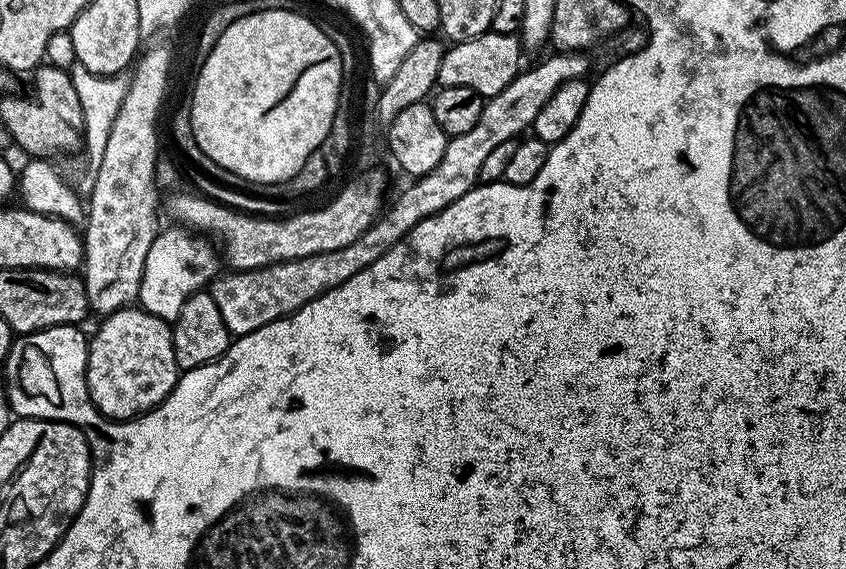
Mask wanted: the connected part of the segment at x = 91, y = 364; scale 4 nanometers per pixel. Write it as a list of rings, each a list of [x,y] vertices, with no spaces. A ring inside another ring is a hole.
[[[129,306],[111,312],[99,321],[100,329],[91,333],[88,341],[88,391],[91,407],[97,408],[101,417],[110,420],[130,420],[160,404],[172,392],[178,379],[178,369],[172,345],[169,321],[159,320],[139,306]]]

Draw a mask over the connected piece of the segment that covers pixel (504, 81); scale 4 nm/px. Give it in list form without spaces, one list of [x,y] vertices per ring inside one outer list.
[[[489,30],[481,36],[453,43],[451,47],[445,51],[442,66],[438,70],[436,83],[440,88],[470,86],[470,90],[487,98],[510,86],[512,79],[522,71],[522,40],[519,35],[498,34]]]

